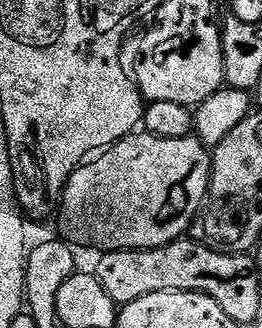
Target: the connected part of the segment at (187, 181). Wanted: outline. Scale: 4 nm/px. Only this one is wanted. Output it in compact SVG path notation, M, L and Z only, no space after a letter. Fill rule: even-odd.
M133 134L119 140L111 148L101 151L91 162L81 164L68 179L62 197L62 236L65 241L76 246L81 244L84 248L100 248L101 253L126 252L173 244L191 229L193 220L208 199L208 184L212 180L209 149L195 138L161 140L151 134L140 135Z

